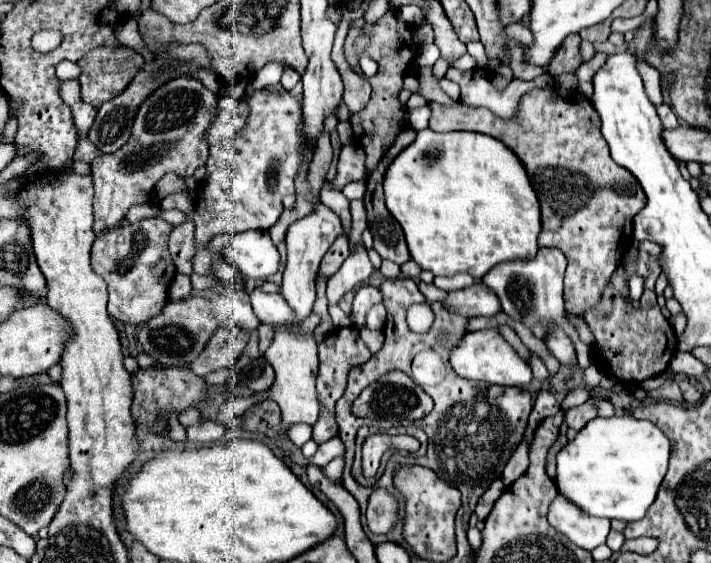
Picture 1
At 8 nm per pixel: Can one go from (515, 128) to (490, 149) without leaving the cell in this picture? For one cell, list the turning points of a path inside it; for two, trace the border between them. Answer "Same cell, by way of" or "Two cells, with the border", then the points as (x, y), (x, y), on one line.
Two cells, with the border (439, 132), (480, 132), (500, 140), (503, 144), (506, 144), (506, 147), (510, 148), (510, 151), (515, 152), (518, 159), (521, 159), (533, 185)

